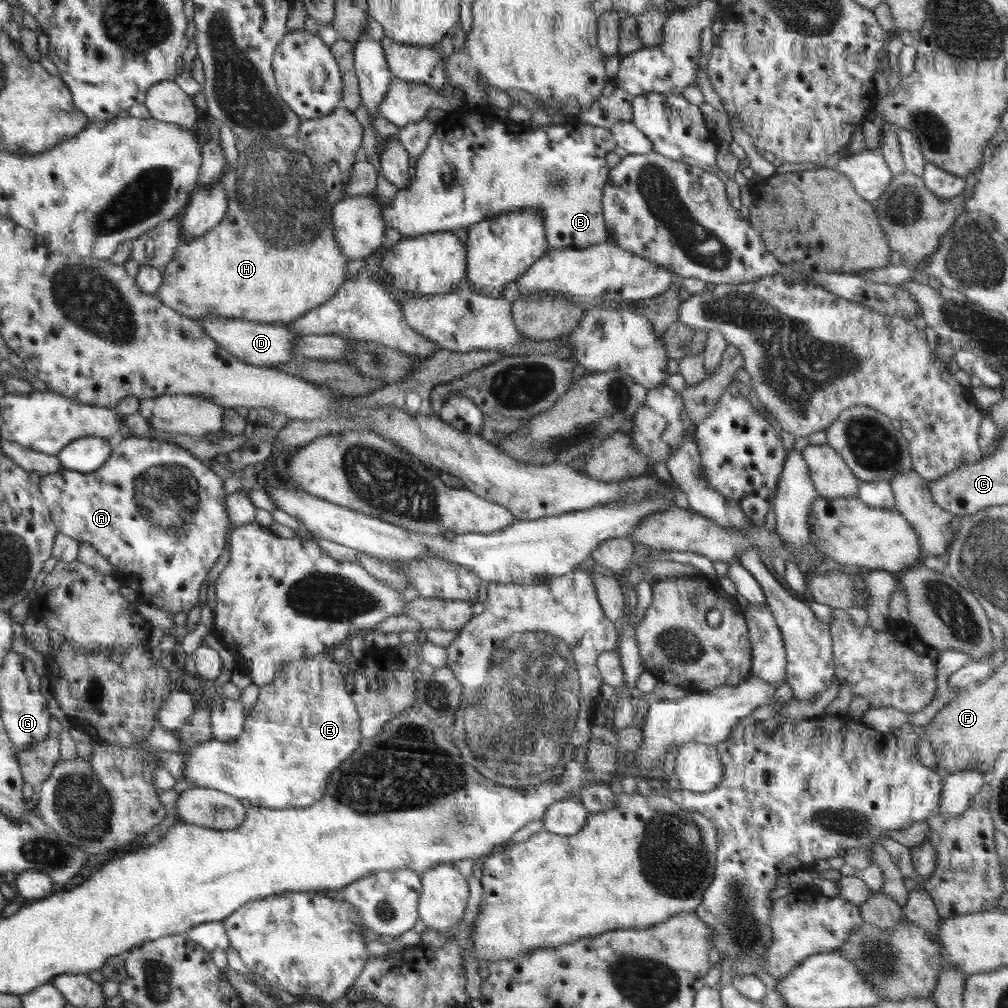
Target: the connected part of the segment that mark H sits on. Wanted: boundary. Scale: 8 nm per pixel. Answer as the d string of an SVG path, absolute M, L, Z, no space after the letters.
M343 106L335 108L328 116L304 120L301 122L299 130L290 138L280 137L274 142L262 141L254 146L246 146L239 138L236 138L236 147L240 152L239 158L226 168L225 175L220 178L220 184L224 193L226 193L226 202L228 203L226 214L214 228L211 228L202 236L196 237L188 243L180 244L172 261L161 268L163 283L159 289L158 298L165 305L168 305L168 308L182 313L183 316L197 323L202 322L206 316L214 316L214 318L226 318L228 320L241 319L252 323L276 324L288 324L292 320L301 319L308 312L314 311L327 300L332 299L346 283L346 267L348 267L349 260L344 256L344 252L340 249L338 240L335 238L334 221L331 216L334 214L335 204L345 197L344 187L348 182L352 167L355 166L354 156L360 150L360 144L362 144L362 124L354 118L354 114Z

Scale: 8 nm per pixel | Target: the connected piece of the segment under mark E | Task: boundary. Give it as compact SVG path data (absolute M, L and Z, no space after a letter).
M324 656L306 657L295 660L292 663L286 664L283 670L276 675L270 684L265 684L259 687L259 697L256 704L252 707L250 714L247 716L247 724L244 733L232 743L224 743L218 740L210 740L209 742L200 744L194 750L185 752L186 766L184 766L184 779L190 780L197 787L214 788L222 793L234 796L238 799L247 799L252 805L262 808L282 809L289 807L312 807L315 803L319 803L326 795L326 788L331 782L331 776L339 770L339 768L351 759L351 756L358 752L362 746L362 736L360 733L360 717L357 713L356 705L351 699L350 694L344 688L344 676L342 670L338 666L338 662L332 662L330 658Z

